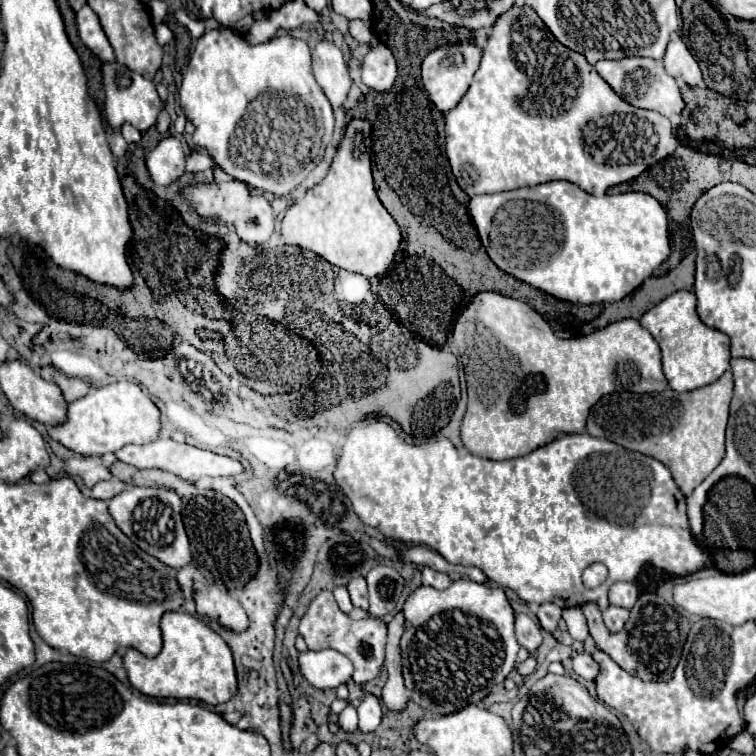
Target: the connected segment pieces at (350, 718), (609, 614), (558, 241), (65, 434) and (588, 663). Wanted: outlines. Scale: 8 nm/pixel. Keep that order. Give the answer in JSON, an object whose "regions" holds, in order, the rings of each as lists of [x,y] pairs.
{"regions":[[[[348,705],[344,711],[339,714],[337,725],[346,733],[353,733],[358,728],[358,713],[354,705]]],[[[608,605],[608,609],[604,611],[604,623],[612,631],[620,631],[626,621],[628,621],[628,609],[624,609],[624,607]]],[[[548,181],[536,187],[522,187],[492,195],[474,195],[470,199],[470,215],[486,247],[488,255],[506,273],[516,279],[552,293],[572,303],[604,303],[620,301],[632,293],[652,271],[670,255],[668,243],[668,217],[664,207],[648,193],[616,193],[616,195],[590,195],[570,181]]],[[[116,381],[92,389],[86,397],[70,403],[68,421],[52,427],[50,437],[80,455],[104,455],[122,449],[128,443],[150,443],[160,435],[160,409],[134,381]]],[[[582,651],[582,653],[578,653],[578,655],[572,657],[572,667],[574,667],[574,671],[576,671],[580,677],[584,677],[584,679],[588,679],[588,681],[594,681],[594,677],[596,677],[596,673],[598,673],[596,661],[594,661],[592,655],[586,653],[586,651]]]]}

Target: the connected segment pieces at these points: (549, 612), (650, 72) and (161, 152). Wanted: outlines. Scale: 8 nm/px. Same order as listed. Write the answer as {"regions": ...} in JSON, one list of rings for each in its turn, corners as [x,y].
{"regions":[[[[542,603],[536,609],[536,617],[538,617],[542,629],[552,633],[558,627],[558,621],[562,617],[562,609],[558,605],[554,605],[554,603]]],[[[624,57],[618,61],[598,61],[596,71],[630,105],[636,105],[640,109],[652,109],[666,117],[678,115],[684,109],[684,101],[682,101],[682,95],[680,95],[680,89],[676,85],[674,77],[670,77],[666,73],[664,65],[656,59]]],[[[176,137],[162,139],[146,153],[146,167],[156,185],[170,185],[184,173],[184,151]]]]}

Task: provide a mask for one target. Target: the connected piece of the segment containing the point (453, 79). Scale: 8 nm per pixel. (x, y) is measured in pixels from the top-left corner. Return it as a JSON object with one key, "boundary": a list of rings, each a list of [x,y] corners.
{"boundary":[[[470,41],[442,45],[442,47],[434,49],[432,53],[428,53],[424,57],[424,61],[422,61],[422,81],[424,81],[426,93],[430,95],[432,103],[436,105],[436,109],[446,113],[448,109],[456,107],[456,103],[462,99],[462,95],[470,87],[470,81],[472,81],[472,75],[478,69],[480,57],[482,57],[480,49]]]}

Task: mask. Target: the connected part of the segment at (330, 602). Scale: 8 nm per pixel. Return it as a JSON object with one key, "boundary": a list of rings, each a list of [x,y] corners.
{"boundary":[[[320,591],[306,615],[300,621],[300,635],[304,635],[304,641],[308,649],[336,649],[342,655],[348,655],[348,629],[344,629],[344,613],[336,605],[336,599],[332,591]]]}

